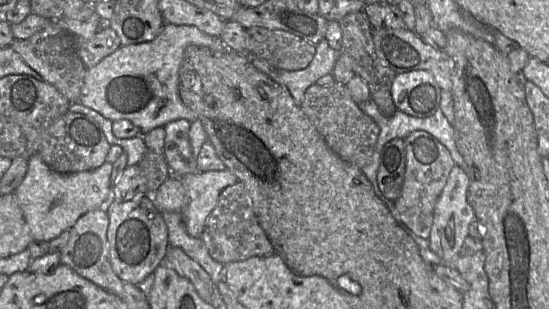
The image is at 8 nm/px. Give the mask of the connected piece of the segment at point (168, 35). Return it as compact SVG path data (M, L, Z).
M166 23L153 40L121 45L99 63L88 67L84 75L83 88L78 100L79 104L97 111L112 121L127 119L137 126L142 134L174 120L186 119L189 122L197 120L196 113L182 102L179 95L179 68L184 51L189 45L205 46L216 51L231 50L222 42L220 37L210 36L195 26Z

